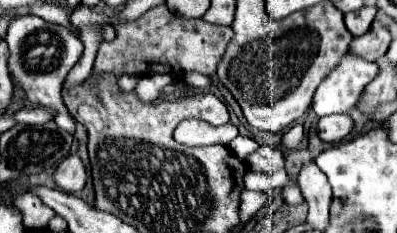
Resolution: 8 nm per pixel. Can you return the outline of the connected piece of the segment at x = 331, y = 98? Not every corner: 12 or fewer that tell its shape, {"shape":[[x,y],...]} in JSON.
{"shape":[[355,53],[321,81],[313,111],[347,113],[379,67]]}

